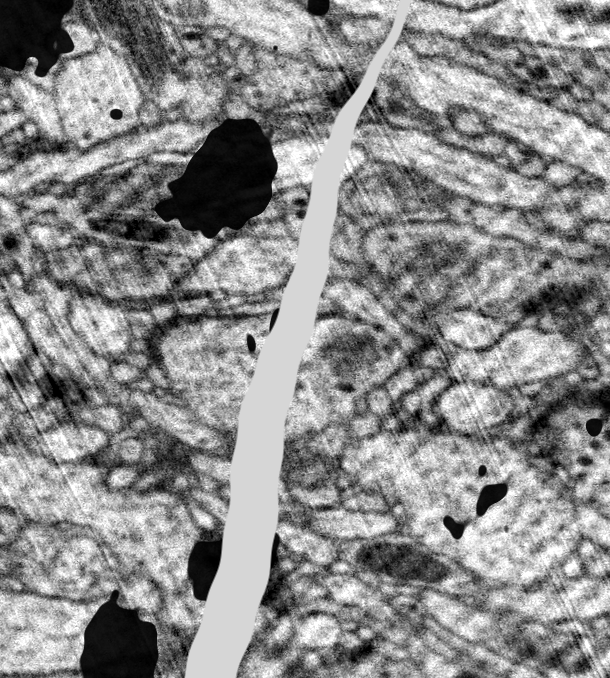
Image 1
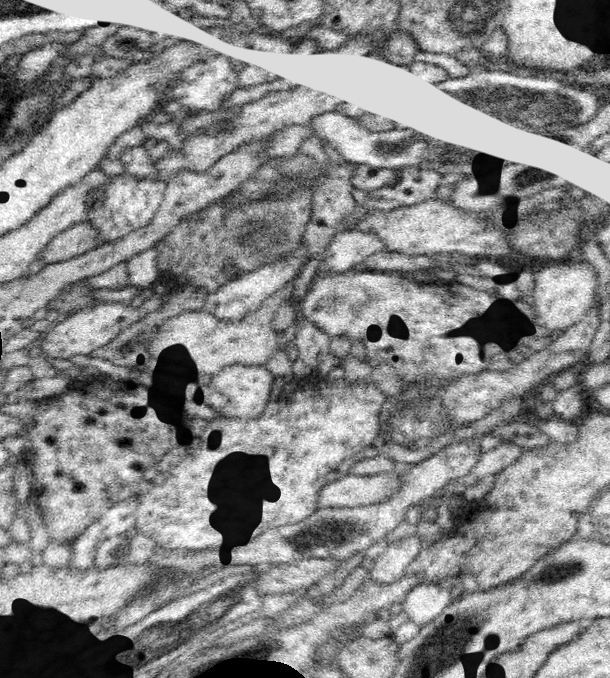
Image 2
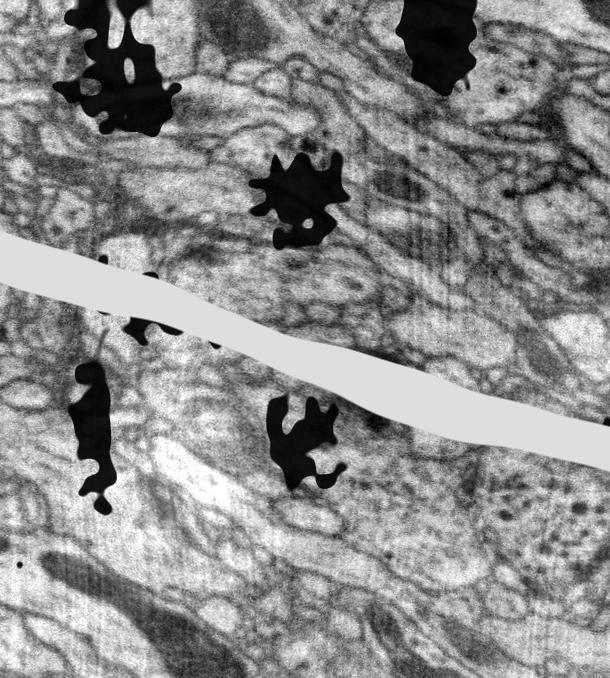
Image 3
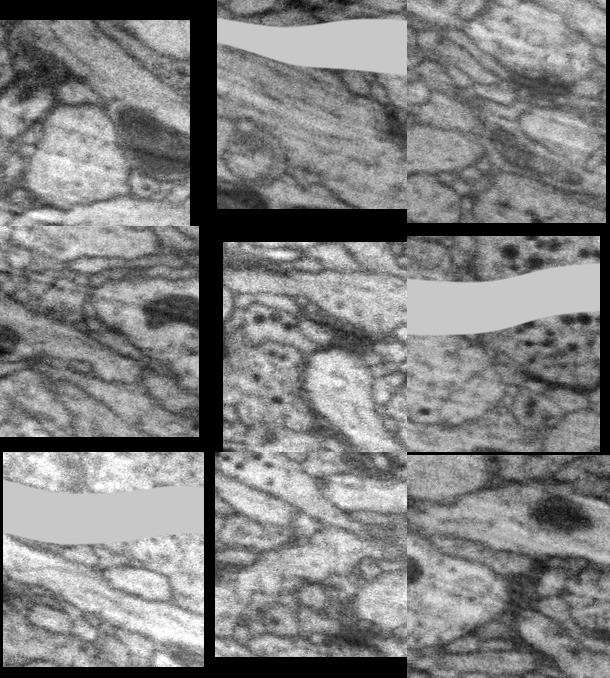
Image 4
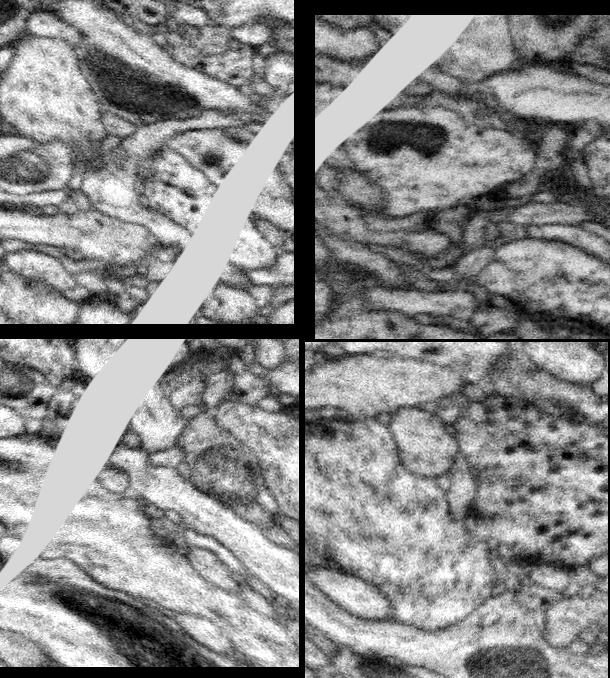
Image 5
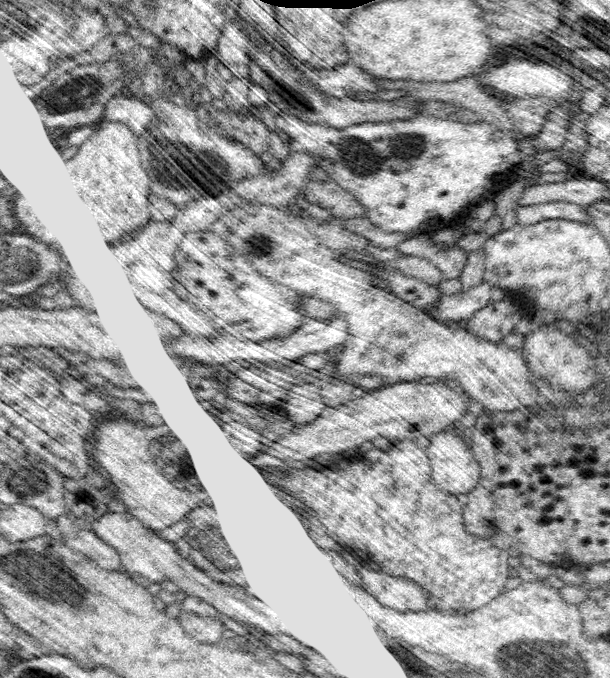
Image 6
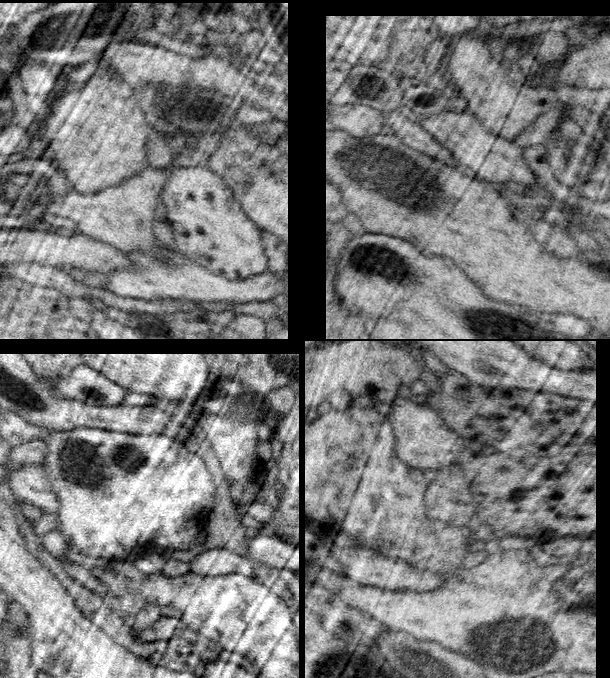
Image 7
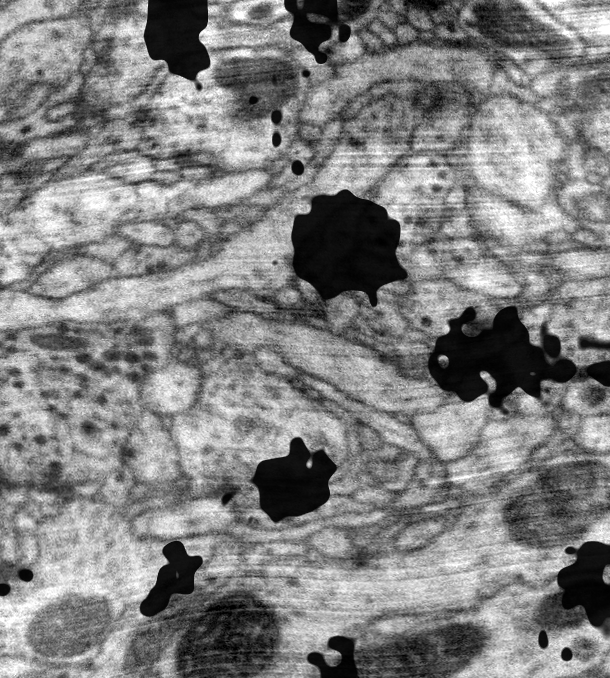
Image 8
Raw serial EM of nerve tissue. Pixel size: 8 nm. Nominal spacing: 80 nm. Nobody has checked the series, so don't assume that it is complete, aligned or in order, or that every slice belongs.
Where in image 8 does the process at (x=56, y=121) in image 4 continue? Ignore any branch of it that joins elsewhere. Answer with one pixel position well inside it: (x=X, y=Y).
(x=512, y=150)

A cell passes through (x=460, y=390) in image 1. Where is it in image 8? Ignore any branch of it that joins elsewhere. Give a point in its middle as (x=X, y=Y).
(x=163, y=393)

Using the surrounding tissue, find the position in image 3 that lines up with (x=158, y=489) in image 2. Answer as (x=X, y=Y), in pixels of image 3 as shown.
(x=476, y=543)

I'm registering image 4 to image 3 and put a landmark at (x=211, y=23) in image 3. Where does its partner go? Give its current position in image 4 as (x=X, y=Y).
(x=131, y=146)

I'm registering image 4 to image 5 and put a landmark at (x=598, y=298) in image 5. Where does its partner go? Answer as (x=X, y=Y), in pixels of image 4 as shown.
(x=575, y=60)

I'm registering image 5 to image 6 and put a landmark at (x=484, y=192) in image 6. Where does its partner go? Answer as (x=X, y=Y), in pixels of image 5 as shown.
(x=488, y=201)

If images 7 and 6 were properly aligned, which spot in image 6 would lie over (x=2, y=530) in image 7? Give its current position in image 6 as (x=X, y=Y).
(x=300, y=241)

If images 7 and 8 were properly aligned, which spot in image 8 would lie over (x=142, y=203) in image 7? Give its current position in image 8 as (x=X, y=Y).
(x=473, y=202)

